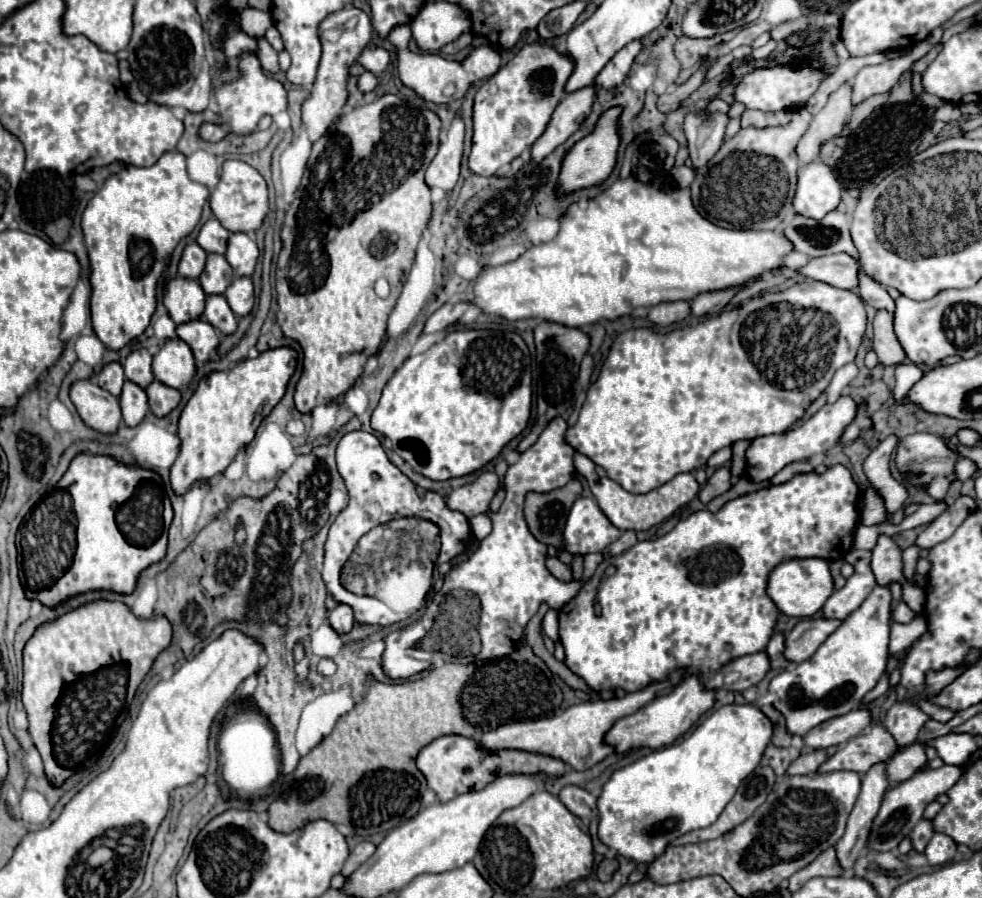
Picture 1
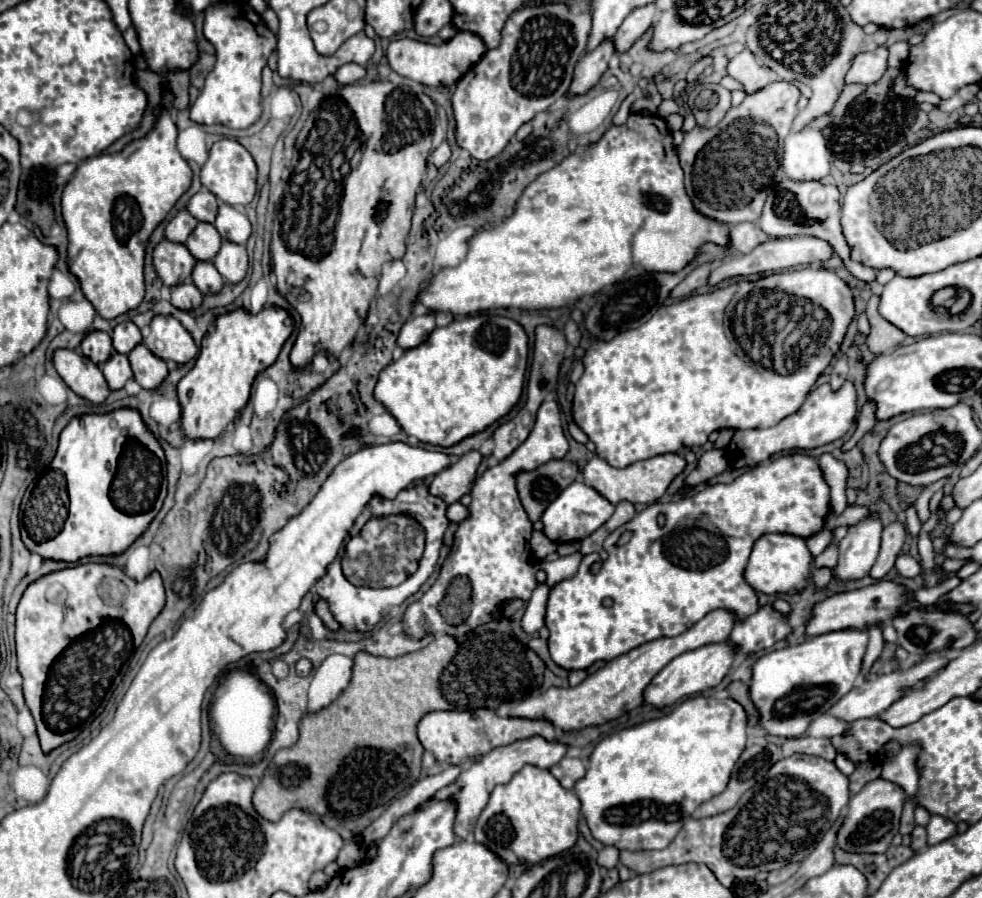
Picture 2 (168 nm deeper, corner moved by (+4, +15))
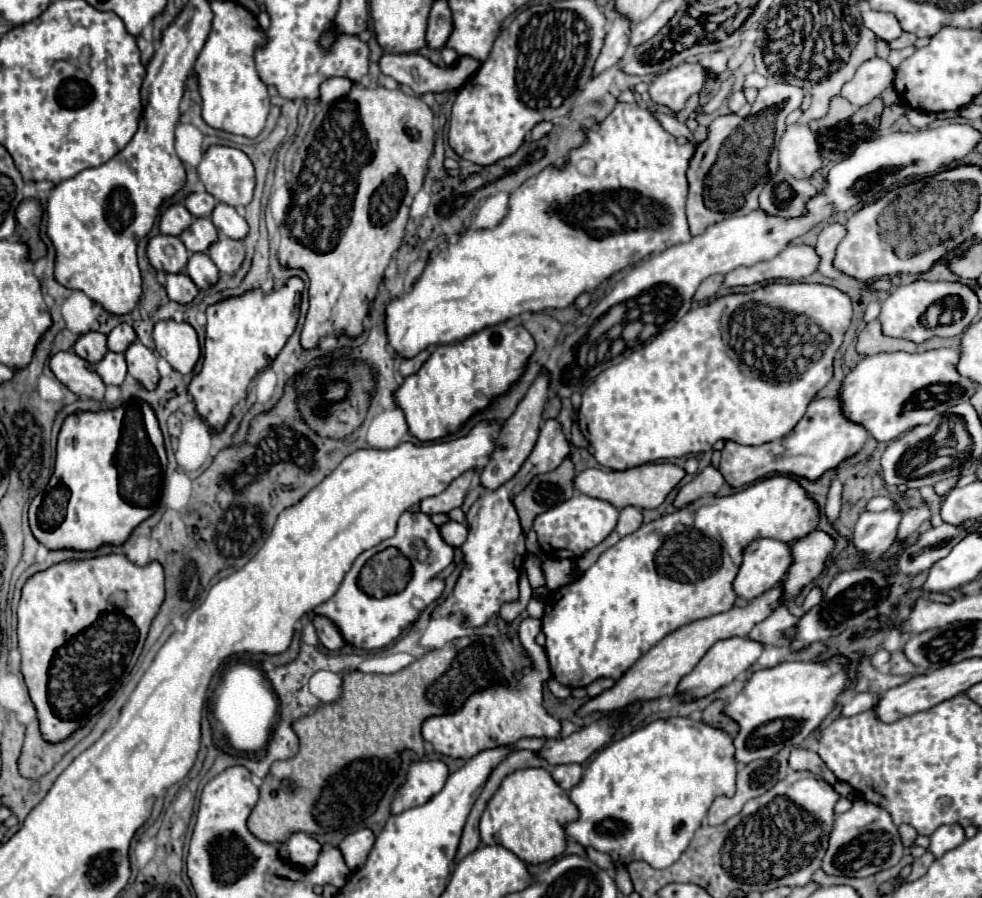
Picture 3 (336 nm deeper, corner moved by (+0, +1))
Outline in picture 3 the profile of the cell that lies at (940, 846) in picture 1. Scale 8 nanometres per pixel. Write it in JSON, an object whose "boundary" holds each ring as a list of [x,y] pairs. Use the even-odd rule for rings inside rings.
{"boundary":[[[959,824],[953,826],[941,826],[931,834],[931,846],[929,850],[933,852],[935,858],[941,858],[945,852],[957,848],[961,842],[965,842],[963,828]]]}

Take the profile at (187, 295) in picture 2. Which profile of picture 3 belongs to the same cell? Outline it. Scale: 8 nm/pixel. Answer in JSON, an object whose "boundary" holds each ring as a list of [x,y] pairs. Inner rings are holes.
{"boundary":[[[185,272],[167,274],[167,296],[177,304],[191,304],[197,296],[197,286]]]}

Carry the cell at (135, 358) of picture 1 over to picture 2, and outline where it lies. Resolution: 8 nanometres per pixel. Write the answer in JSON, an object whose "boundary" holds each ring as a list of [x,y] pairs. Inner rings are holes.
{"boundary":[[[121,322],[113,328],[111,332],[111,340],[113,340],[113,348],[121,354],[129,354],[143,338],[139,328],[133,322]]]}

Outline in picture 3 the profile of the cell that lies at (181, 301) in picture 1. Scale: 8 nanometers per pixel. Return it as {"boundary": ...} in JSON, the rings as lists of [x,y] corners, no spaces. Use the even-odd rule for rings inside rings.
{"boundary":[[[159,234],[149,240],[147,256],[151,260],[151,266],[165,274],[179,274],[189,262],[189,252],[185,244],[177,236],[165,234]]]}

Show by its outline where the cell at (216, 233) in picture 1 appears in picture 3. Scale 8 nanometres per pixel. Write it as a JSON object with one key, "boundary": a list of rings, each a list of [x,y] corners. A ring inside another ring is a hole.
{"boundary":[[[203,192],[203,194],[189,194],[185,200],[185,208],[195,216],[195,218],[207,218],[213,212],[213,206],[217,206],[217,200]]]}

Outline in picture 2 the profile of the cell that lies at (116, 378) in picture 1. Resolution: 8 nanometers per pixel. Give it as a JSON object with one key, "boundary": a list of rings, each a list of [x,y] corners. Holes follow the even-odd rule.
{"boundary":[[[91,330],[83,336],[81,344],[79,344],[81,352],[93,360],[95,364],[103,364],[111,352],[113,352],[113,346],[111,346],[111,336],[107,332],[101,332],[101,330]]]}

